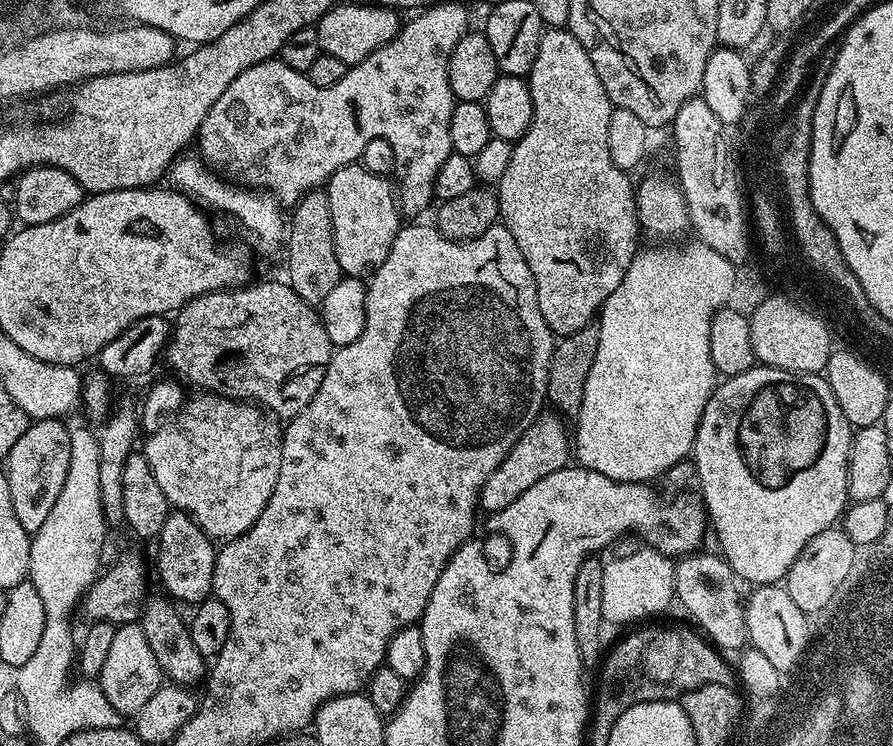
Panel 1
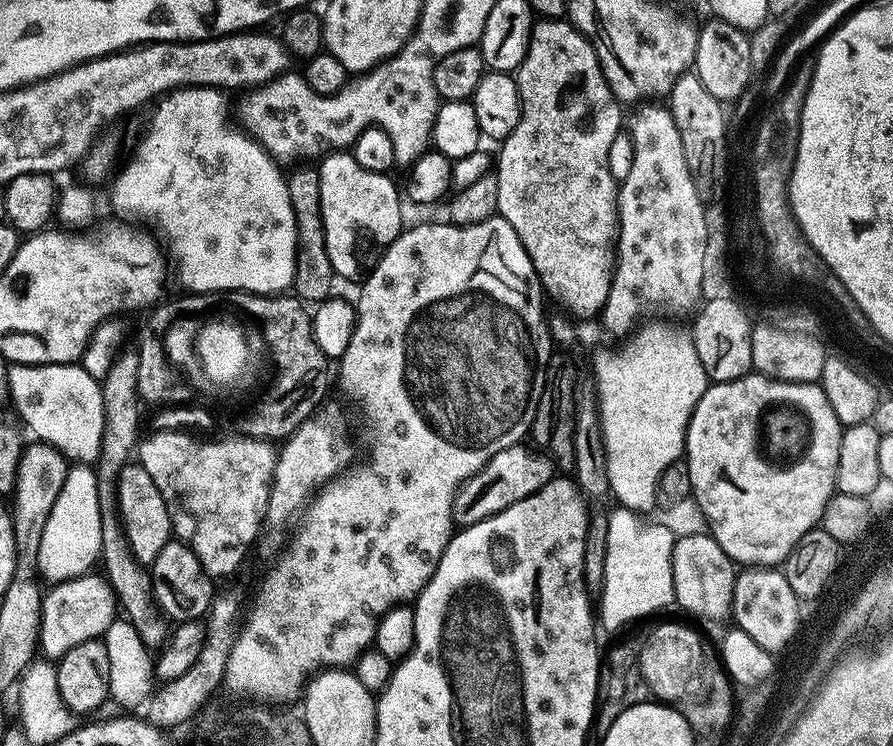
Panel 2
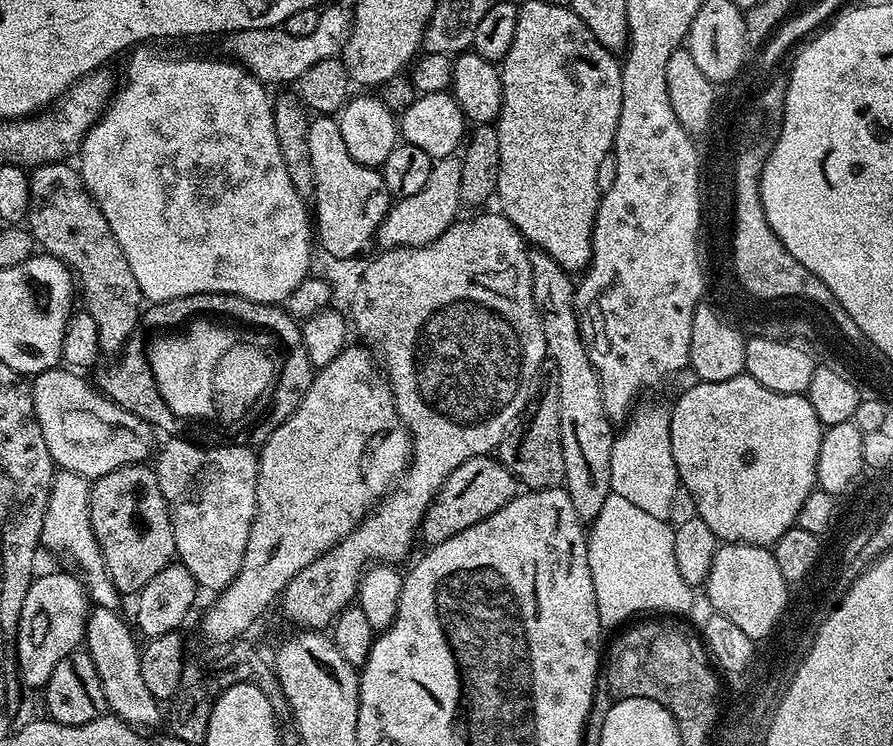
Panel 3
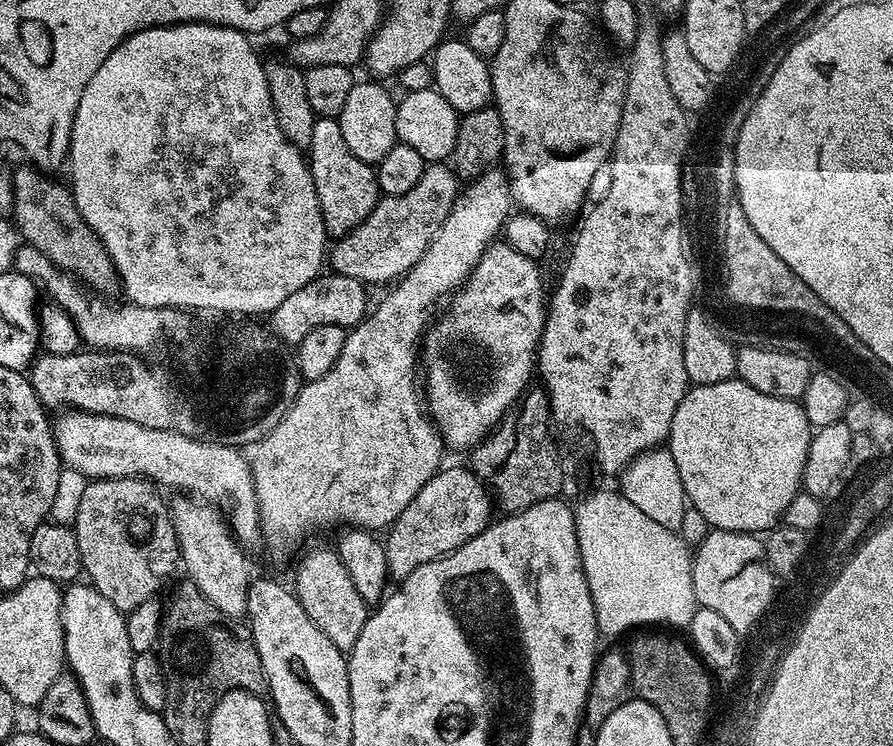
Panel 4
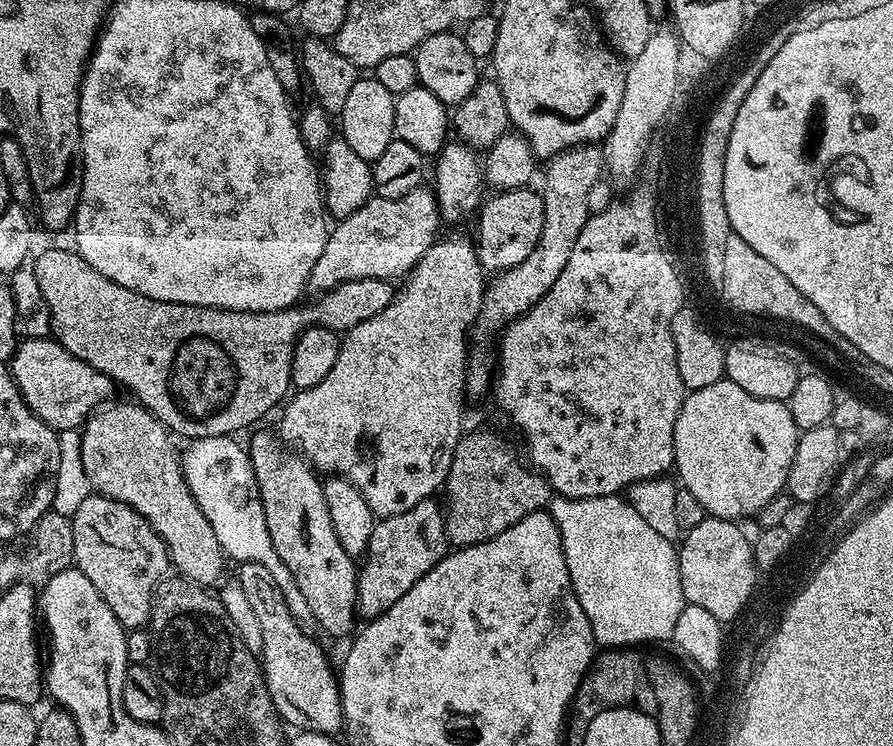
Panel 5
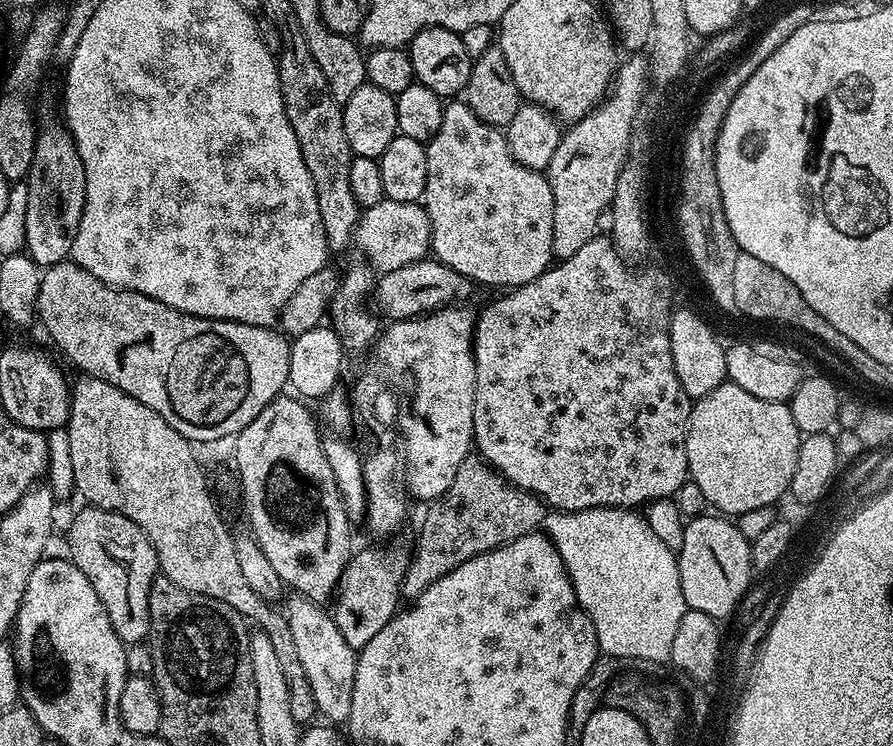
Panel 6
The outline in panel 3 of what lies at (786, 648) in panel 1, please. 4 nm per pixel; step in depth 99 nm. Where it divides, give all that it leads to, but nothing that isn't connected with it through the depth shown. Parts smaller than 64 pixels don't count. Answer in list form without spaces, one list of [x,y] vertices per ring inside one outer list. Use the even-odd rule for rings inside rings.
[[[721,543],[710,566],[707,588],[712,608],[734,622],[755,642],[760,642],[763,636],[771,637],[777,631],[789,607],[789,581],[782,578],[776,553],[768,546]]]

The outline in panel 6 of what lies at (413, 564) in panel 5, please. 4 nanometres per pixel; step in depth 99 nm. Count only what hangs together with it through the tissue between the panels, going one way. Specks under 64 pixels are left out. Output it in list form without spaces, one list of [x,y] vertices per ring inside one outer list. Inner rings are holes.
[[[396,544],[390,545],[389,548],[364,548],[361,552],[360,549],[353,551],[344,573],[340,576],[340,582],[336,585],[334,603],[330,608],[332,621],[336,623],[338,630],[342,630],[342,638],[346,638],[352,648],[364,648],[366,642],[370,642],[370,638],[374,638],[374,634],[378,634],[378,630],[382,630],[382,626],[386,626],[386,622],[390,622],[396,615],[402,604],[400,587],[409,559],[409,549],[399,548]]]

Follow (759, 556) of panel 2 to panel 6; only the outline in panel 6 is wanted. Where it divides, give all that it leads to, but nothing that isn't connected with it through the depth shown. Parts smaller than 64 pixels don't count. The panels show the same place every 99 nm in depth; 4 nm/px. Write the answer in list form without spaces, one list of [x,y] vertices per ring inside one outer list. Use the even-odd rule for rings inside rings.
[[[725,382],[693,403],[684,439],[688,476],[698,484],[707,503],[711,507],[713,504],[717,513],[735,518],[746,510],[758,510],[758,506],[773,506],[776,499],[792,487],[794,462],[798,462],[801,439],[802,434],[798,426],[794,426],[794,414],[790,414],[787,403],[754,398],[754,394],[746,394],[746,390],[737,384]]]

